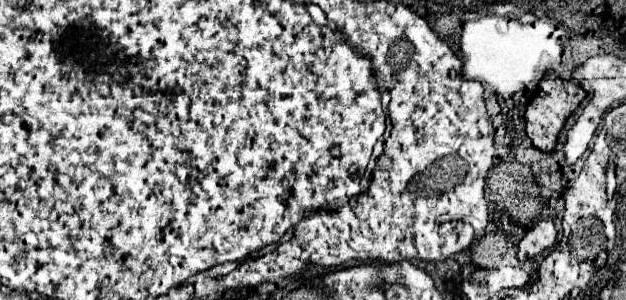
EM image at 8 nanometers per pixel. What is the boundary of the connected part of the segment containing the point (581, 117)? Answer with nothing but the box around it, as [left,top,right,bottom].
[565,105,603,164]

